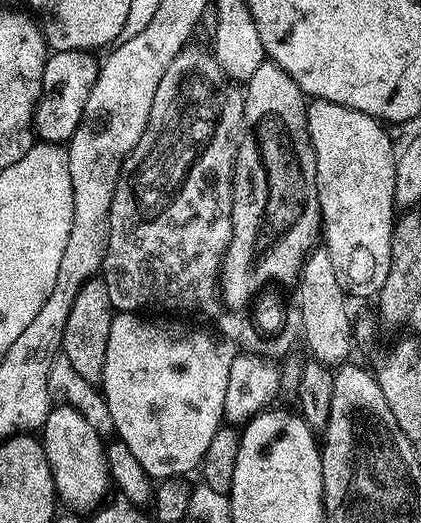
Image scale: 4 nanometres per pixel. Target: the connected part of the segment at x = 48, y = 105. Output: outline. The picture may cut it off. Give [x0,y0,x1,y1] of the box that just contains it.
[33,49,99,143]

